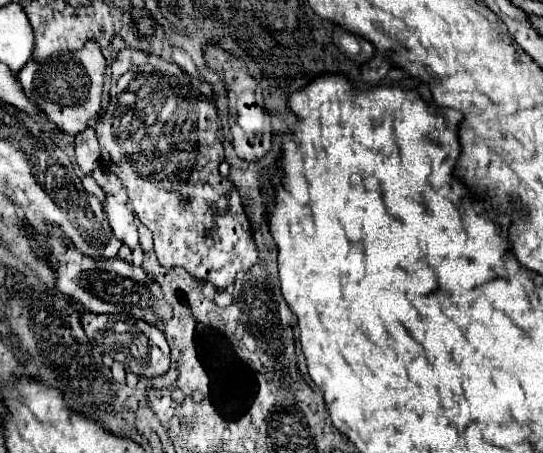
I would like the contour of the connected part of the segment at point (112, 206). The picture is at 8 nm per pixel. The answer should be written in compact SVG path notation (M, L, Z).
M105 194L103 200L103 212L107 214L107 220L115 232L115 236L127 244L131 250L139 248L139 236L137 236L137 222L131 206L127 202L117 202L113 194Z

